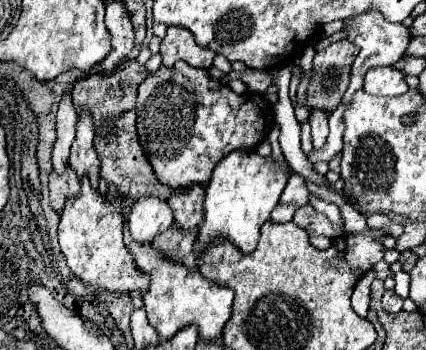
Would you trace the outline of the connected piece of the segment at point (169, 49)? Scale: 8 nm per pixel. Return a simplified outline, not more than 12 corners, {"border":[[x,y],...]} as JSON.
{"border":[[168,27],[160,43],[166,67],[186,61],[212,67],[212,49],[196,45],[192,33]]}

